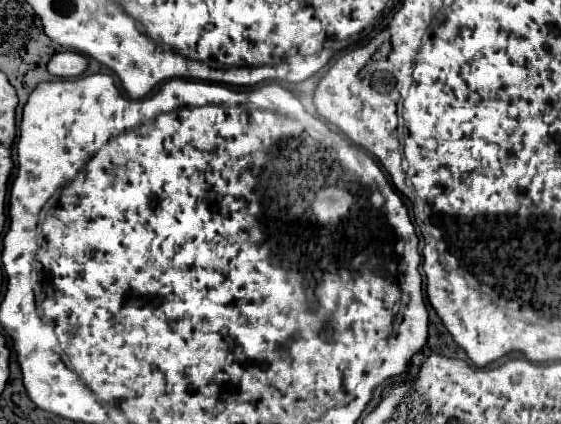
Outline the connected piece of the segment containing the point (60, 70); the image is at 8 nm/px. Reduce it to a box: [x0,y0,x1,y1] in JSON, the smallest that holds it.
[49,52,87,78]

